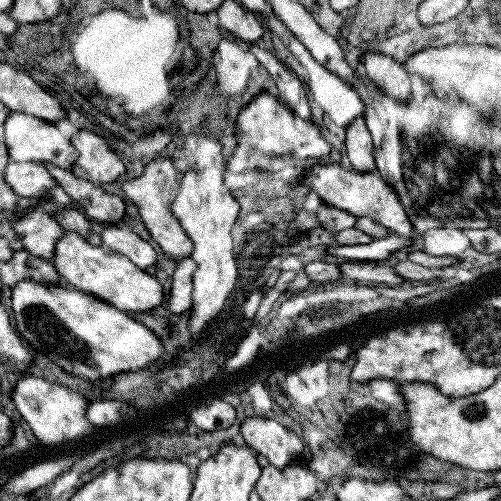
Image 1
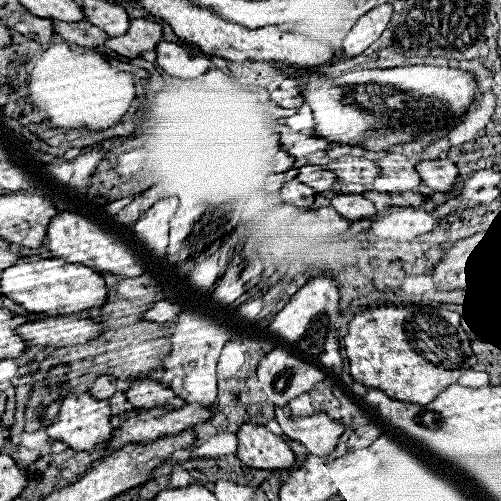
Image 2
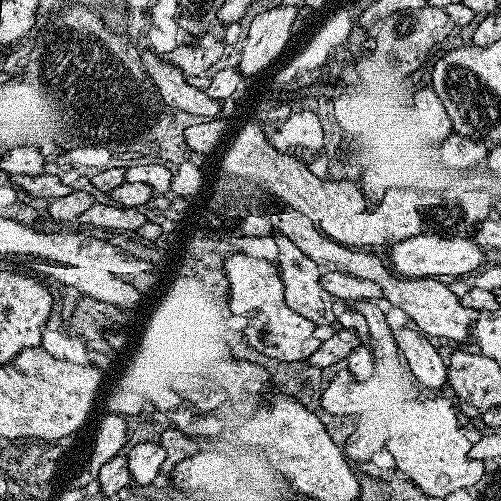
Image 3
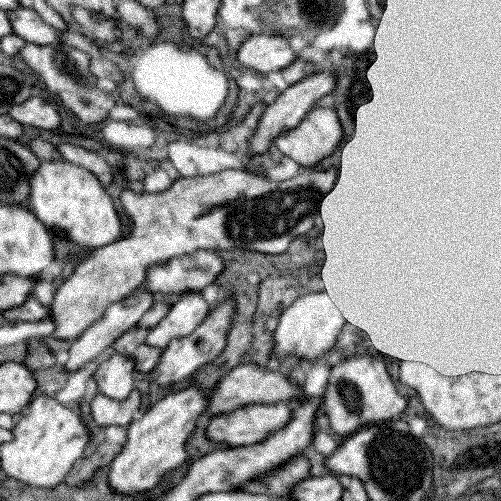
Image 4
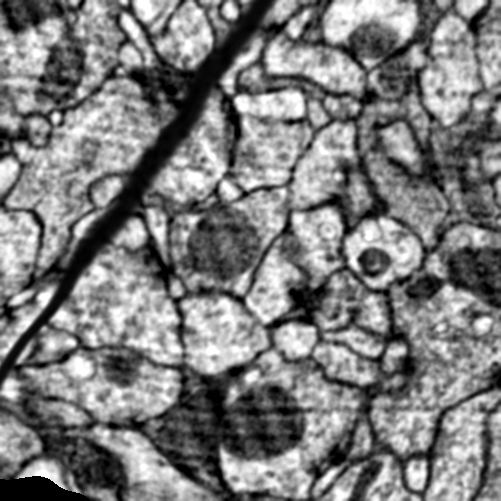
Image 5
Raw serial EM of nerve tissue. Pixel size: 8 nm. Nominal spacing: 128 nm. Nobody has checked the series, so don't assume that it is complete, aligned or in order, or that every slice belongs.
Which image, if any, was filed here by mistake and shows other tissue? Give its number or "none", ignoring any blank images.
5

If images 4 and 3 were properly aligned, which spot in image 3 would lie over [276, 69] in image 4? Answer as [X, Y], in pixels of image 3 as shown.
[236, 85]

